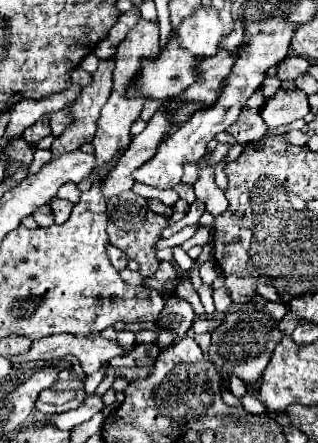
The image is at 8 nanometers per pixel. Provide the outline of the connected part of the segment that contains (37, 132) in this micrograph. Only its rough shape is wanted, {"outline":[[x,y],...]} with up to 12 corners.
{"outline":[[48,118],[34,124],[24,132],[30,144],[40,142],[52,134]]}

